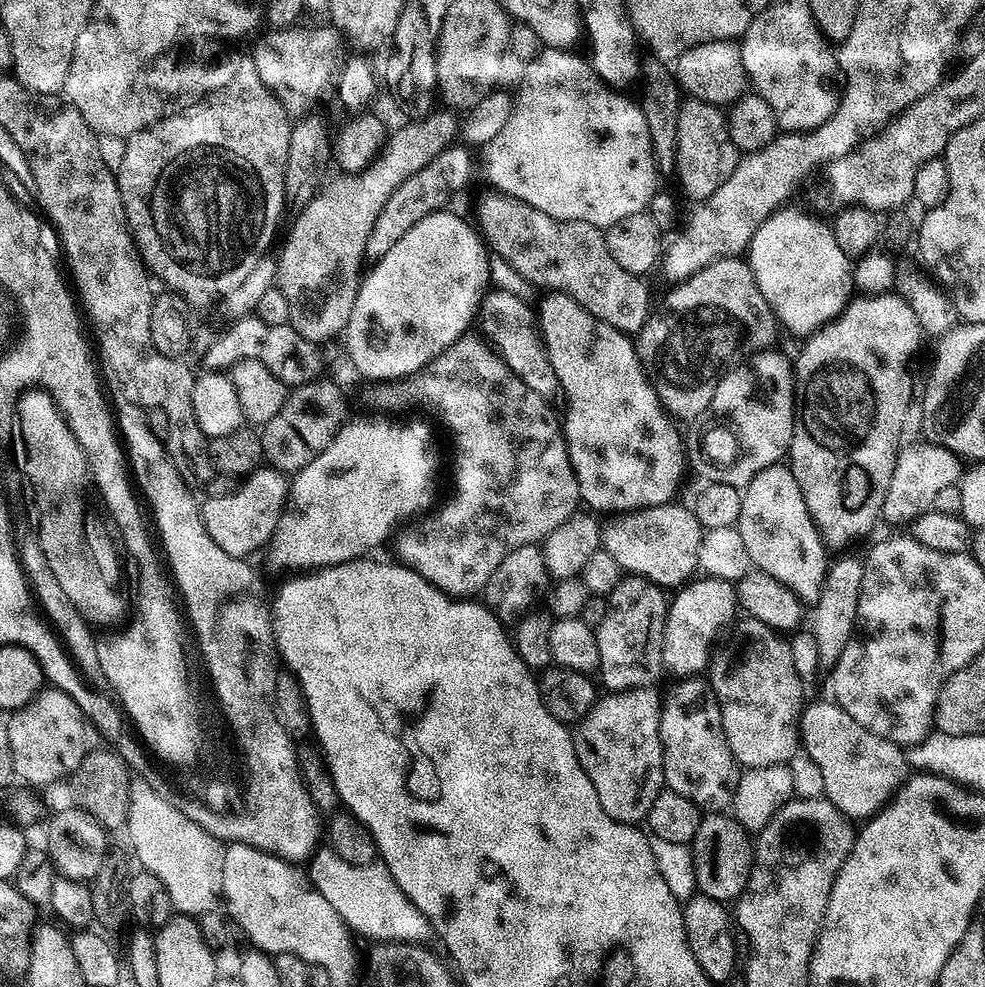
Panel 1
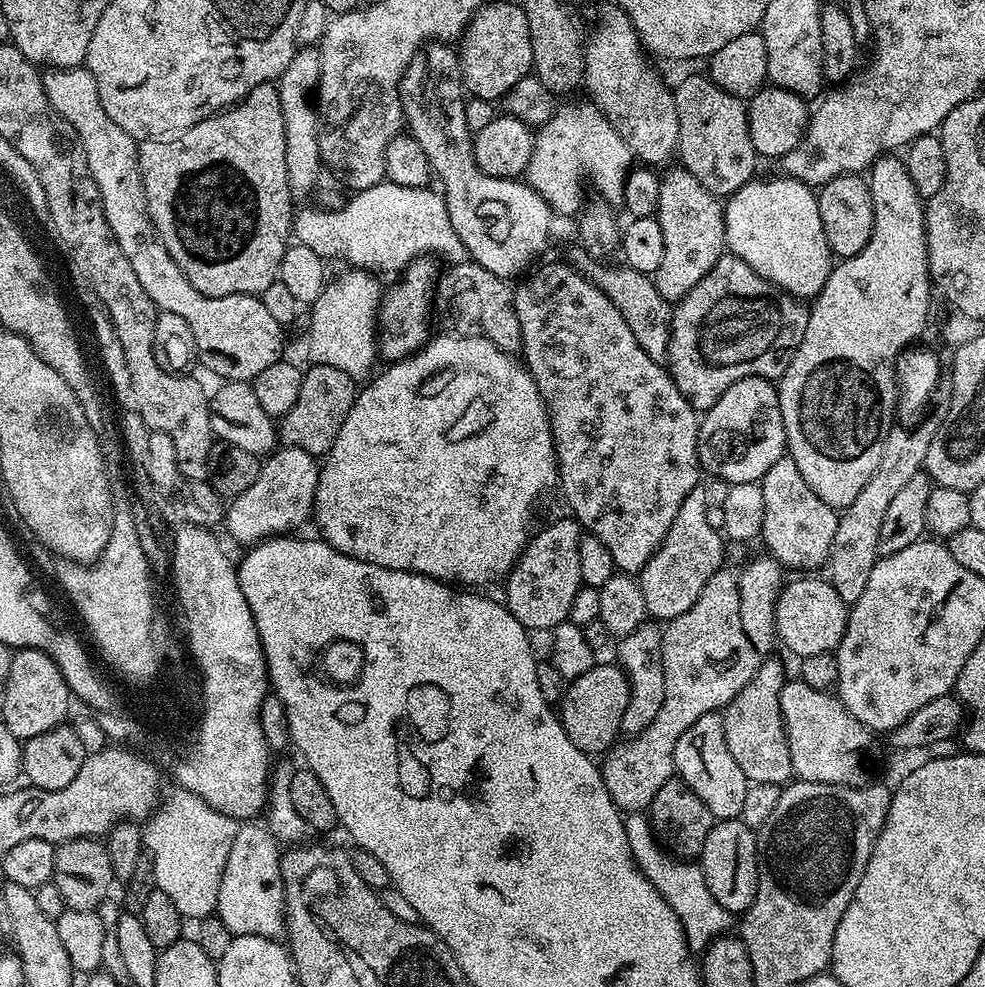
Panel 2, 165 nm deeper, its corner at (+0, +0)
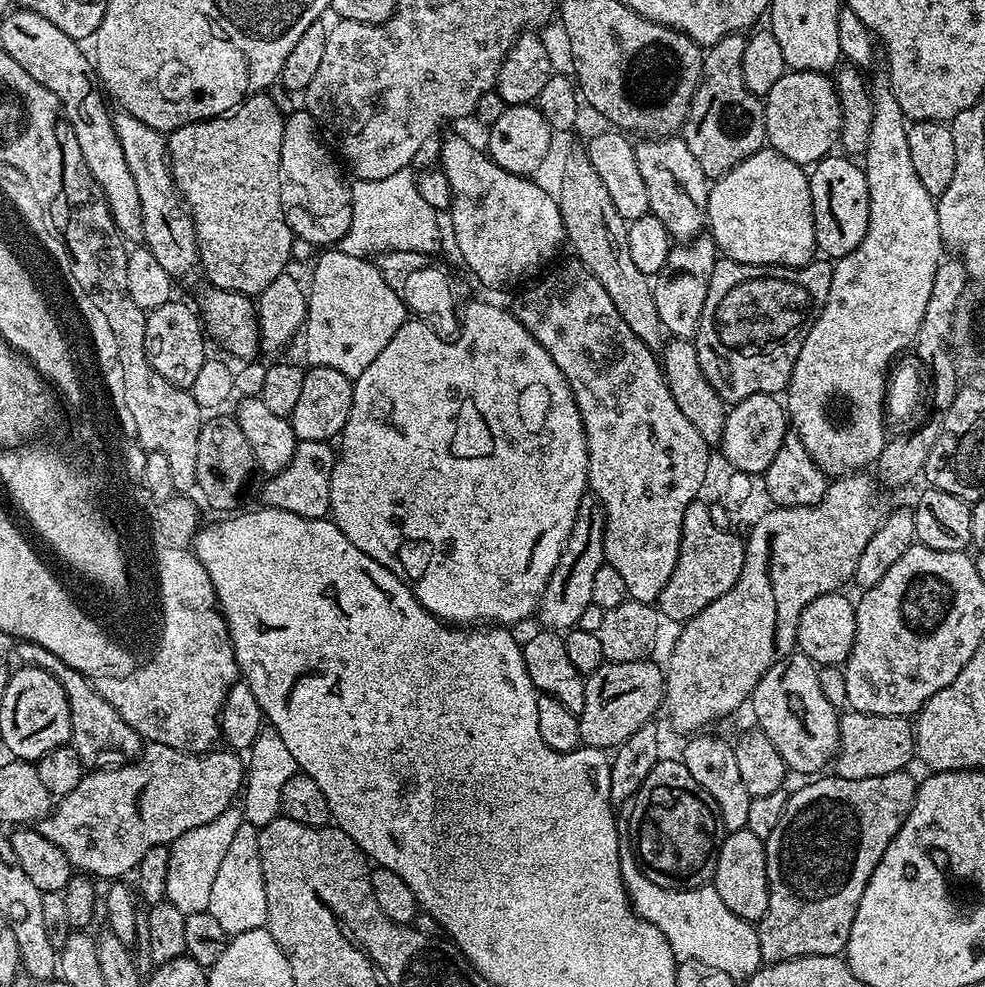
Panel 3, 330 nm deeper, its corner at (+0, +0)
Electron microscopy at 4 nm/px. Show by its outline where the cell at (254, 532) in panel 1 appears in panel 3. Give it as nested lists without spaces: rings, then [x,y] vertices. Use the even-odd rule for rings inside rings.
[[[302,440],[297,443],[294,458],[280,472],[271,473],[264,484],[263,503],[269,508],[286,510],[302,518],[322,520],[329,515],[330,474],[334,470],[337,449],[329,441],[310,442]]]

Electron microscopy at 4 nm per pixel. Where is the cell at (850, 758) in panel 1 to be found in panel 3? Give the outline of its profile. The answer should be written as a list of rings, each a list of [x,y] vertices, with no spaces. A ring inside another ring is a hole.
[[[793,654],[787,657],[786,663],[778,662],[774,666],[770,666],[770,670],[766,670],[766,674],[762,674],[762,678],[758,682],[758,686],[752,692],[750,697],[750,709],[756,715],[756,720],[758,723],[759,731],[766,734],[766,738],[770,738],[770,742],[774,742],[774,746],[778,750],[778,754],[782,754],[784,759],[784,764],[793,773],[795,772],[816,772],[812,774],[820,774],[825,771],[824,768],[833,763],[834,757],[836,755],[836,749],[840,746],[840,716],[838,715],[838,709],[834,706],[830,706],[830,702],[826,702],[826,697],[823,696],[822,690],[818,687],[818,674],[816,673],[817,665],[813,664],[807,656],[803,654]]]

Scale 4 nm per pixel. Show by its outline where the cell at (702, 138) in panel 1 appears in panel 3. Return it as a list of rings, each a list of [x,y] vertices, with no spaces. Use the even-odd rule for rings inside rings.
[[[737,34],[722,38],[705,51],[704,75],[700,77],[700,85],[690,102],[688,117],[682,129],[682,139],[686,146],[690,146],[690,154],[694,154],[698,166],[702,166],[704,175],[709,178],[724,176],[734,166],[759,152],[766,144],[764,102],[748,89],[746,82],[742,82],[742,50],[746,50],[746,39],[743,35]]]

